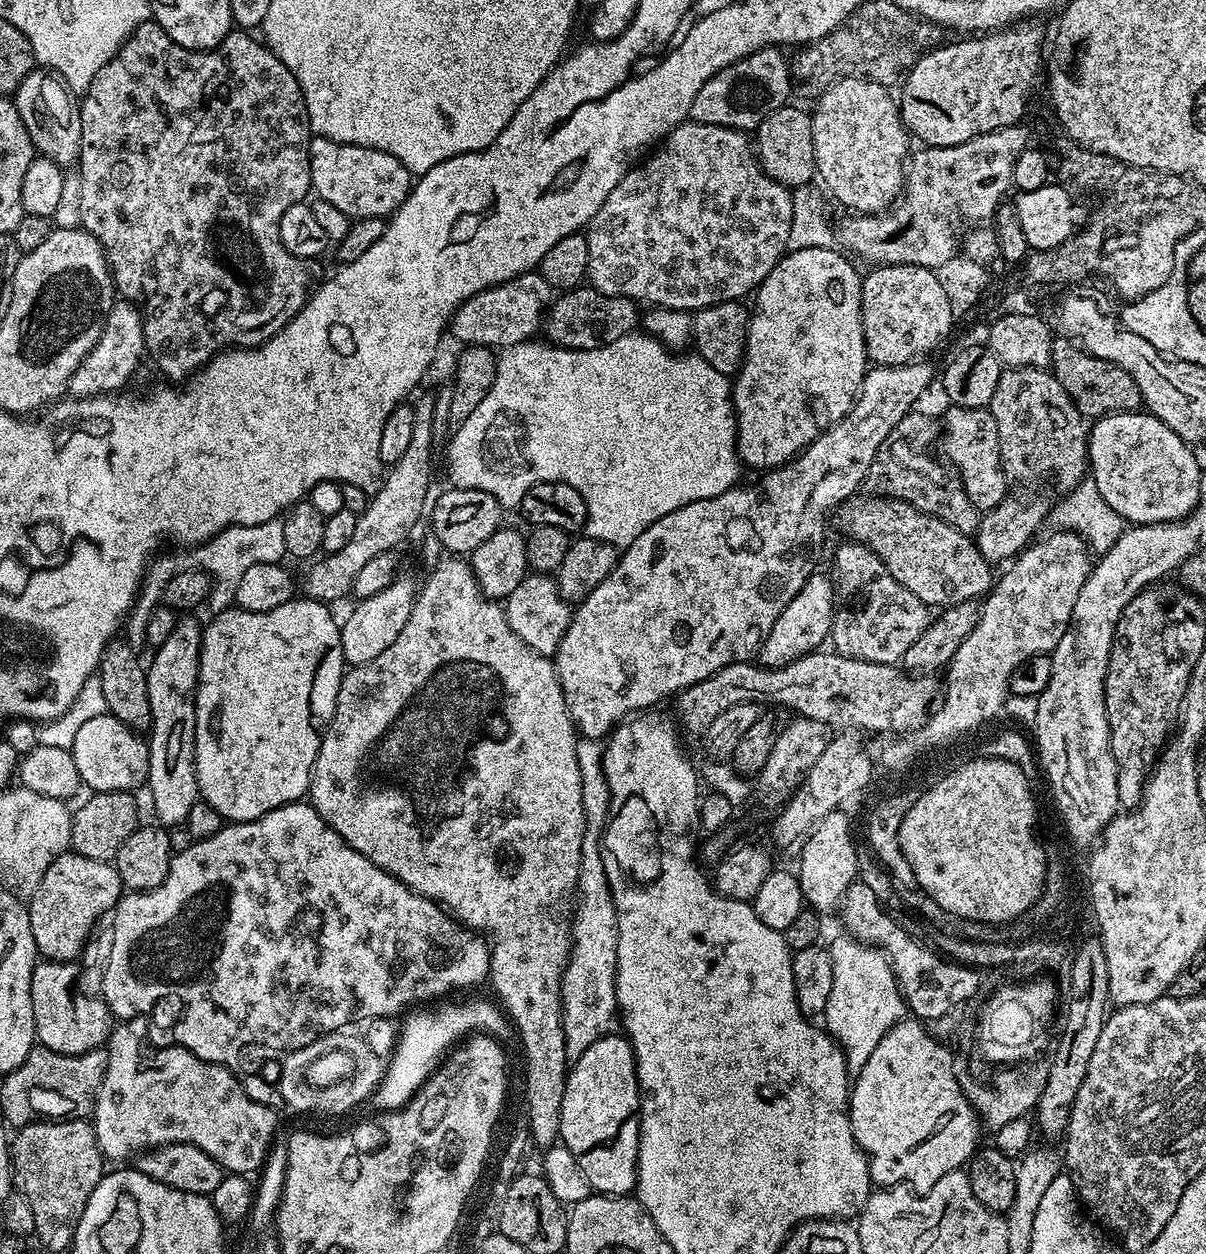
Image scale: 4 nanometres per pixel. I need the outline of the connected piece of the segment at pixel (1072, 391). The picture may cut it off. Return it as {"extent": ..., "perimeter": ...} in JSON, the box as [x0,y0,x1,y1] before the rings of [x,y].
{"extent":[1050,334,1141,418],"perimeter":[[[1063,334],[1057,335],[1052,341],[1050,371],[1058,378],[1062,390],[1066,390],[1066,394],[1072,397],[1074,406],[1085,418],[1110,416],[1114,412],[1134,412],[1141,407],[1138,386],[1130,374],[1122,370],[1122,366],[1114,366],[1114,362],[1106,362],[1090,355]]]}

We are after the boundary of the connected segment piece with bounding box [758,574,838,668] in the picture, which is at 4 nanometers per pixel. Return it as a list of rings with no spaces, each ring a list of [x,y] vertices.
[[[819,574],[809,576],[802,590],[798,590],[798,594],[794,594],[794,598],[782,610],[782,614],[778,614],[770,634],[764,639],[758,653],[759,663],[763,667],[784,668],[800,656],[817,651],[823,645],[820,643],[823,640],[825,643],[829,639],[832,621],[836,619],[838,611],[838,603],[836,604],[838,593],[833,581],[825,576]]]

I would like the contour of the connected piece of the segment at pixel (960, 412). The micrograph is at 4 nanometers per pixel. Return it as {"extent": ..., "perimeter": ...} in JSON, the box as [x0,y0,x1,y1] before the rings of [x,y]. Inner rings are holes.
{"extent":[942,406,1010,513],"perimeter":[[[952,406],[949,409],[944,420],[942,416],[942,445],[944,444],[945,456],[943,459],[954,469],[972,505],[979,508],[981,513],[986,513],[998,507],[1010,492],[1010,483],[1004,474],[1004,463],[1000,457],[998,422],[988,408]]]}

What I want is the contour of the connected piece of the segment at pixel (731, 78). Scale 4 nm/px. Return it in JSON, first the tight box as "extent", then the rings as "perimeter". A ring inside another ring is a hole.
{"extent":[691,46,793,130],"perimeter":[[[776,46],[760,48],[756,52],[751,52],[749,56],[743,56],[738,62],[726,66],[718,74],[714,74],[702,86],[702,90],[698,90],[692,103],[691,119],[698,124],[754,130],[771,112],[785,107],[789,103],[788,96],[793,95],[792,78],[789,61],[780,52],[783,51]]]}

